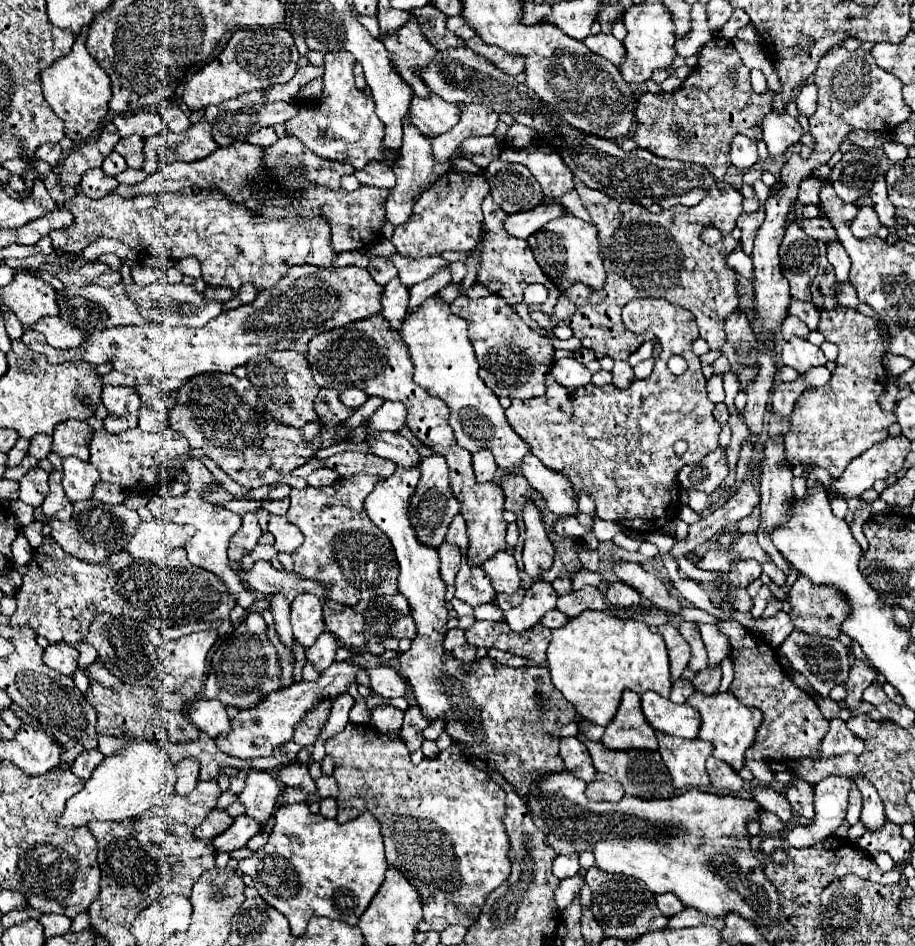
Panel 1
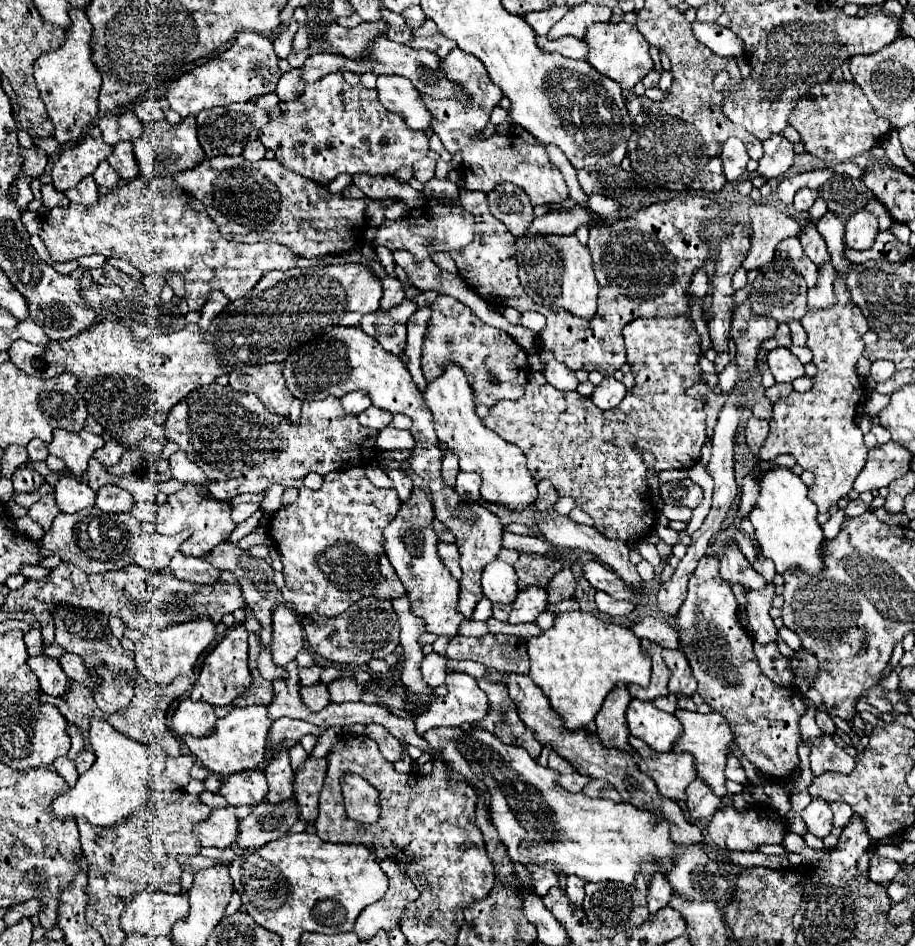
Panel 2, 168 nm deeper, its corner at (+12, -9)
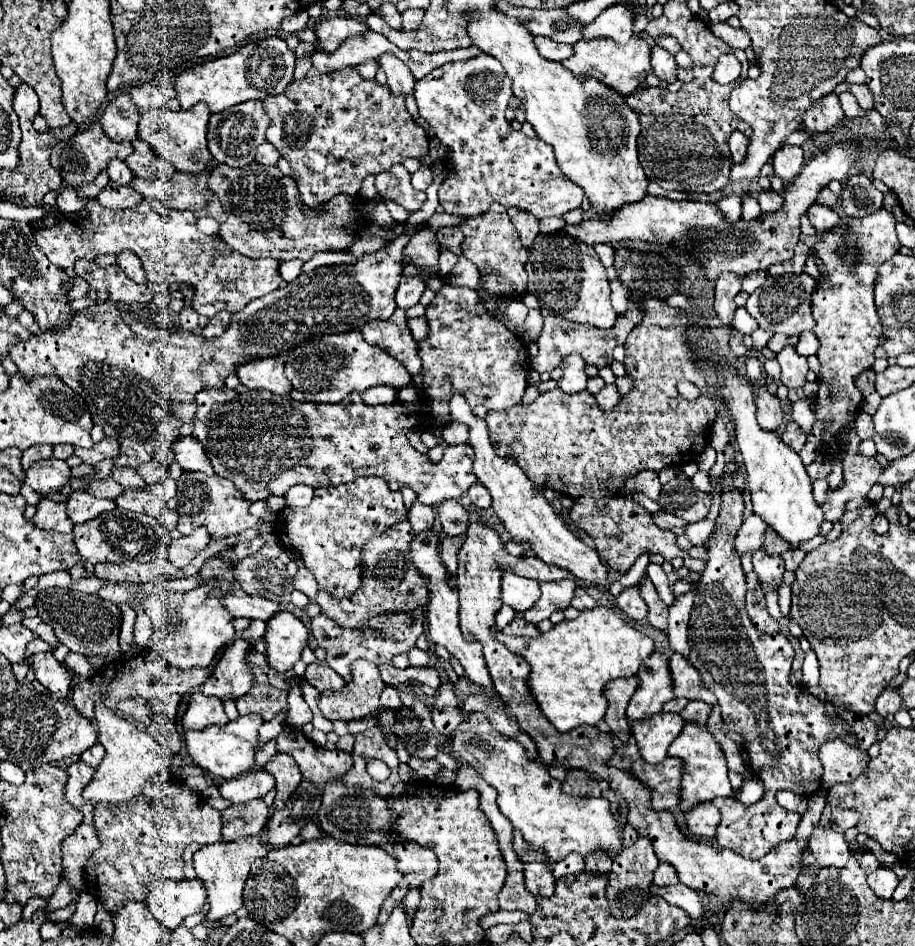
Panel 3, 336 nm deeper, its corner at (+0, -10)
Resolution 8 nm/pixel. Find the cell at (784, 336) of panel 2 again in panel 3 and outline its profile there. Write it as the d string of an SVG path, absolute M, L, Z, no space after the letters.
M773 335L771 337L771 341L767 343L767 347L771 349L771 351L781 351L783 347L787 347L787 345L795 345L797 343L797 337L785 337L785 335Z

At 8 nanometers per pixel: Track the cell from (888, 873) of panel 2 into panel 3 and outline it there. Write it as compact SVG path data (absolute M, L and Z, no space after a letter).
M877 869L871 875L867 875L867 883L869 883L869 887L875 891L875 895L879 899L891 899L891 895L893 895L899 879L889 869Z

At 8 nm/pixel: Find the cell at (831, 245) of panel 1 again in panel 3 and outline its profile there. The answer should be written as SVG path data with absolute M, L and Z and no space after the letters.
M813 203L809 207L807 217L809 217L811 225L817 229L819 235L837 227L837 225L841 225L841 217L831 207L825 207L825 205L819 205L819 203Z

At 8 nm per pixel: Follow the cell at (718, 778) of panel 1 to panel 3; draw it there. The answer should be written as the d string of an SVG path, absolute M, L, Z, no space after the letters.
M701 803L699 807L693 807L689 813L685 813L687 829L697 839L713 839L719 819L721 819L721 813L713 803Z

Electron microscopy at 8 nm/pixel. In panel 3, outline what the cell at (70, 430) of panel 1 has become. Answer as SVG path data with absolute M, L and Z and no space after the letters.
M105 437L101 443L97 443L91 449L77 447L75 455L79 455L89 465L97 465L103 459L115 459L119 455L119 443L115 439L111 439L111 437Z

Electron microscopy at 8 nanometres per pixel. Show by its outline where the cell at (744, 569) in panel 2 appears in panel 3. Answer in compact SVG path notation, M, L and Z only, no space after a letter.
M751 513L743 519L743 525L735 537L735 547L739 553L745 553L745 551L757 551L761 549L763 545L763 539L765 539L765 529L767 529L767 523L763 523L763 519L759 519L759 515Z

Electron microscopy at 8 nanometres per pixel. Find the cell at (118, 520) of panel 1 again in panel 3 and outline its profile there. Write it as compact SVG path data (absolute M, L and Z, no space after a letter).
M119 507L95 517L93 521L87 521L83 525L75 525L73 535L75 535L75 547L77 547L79 555L93 565L147 561L147 555L151 555L153 549L167 547L171 543L167 529L163 525L159 525L159 521L155 517L123 511Z

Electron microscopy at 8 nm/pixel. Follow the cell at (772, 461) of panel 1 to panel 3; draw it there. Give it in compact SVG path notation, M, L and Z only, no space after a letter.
M761 385L755 397L757 403L757 421L767 431L777 431L779 423L783 421L783 411L779 399L767 391L767 385Z

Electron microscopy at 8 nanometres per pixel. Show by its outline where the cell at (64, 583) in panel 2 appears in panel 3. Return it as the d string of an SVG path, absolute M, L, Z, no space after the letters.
M237 581L233 583L231 591L229 591L227 597L223 597L219 591L215 591L215 595L221 597L221 603L233 613L233 617L247 617L247 619L267 621L267 619L271 619L271 615L275 615L275 613L281 609L281 605L275 603L275 601L247 595L247 593L239 587Z

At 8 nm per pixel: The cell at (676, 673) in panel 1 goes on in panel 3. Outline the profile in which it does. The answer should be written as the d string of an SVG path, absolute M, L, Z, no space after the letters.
M659 651L641 665L639 679L641 685L627 707L627 719L631 725L659 713L663 703L673 699L673 679L667 667L667 657Z

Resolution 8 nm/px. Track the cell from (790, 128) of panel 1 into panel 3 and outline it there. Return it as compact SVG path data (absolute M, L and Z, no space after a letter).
M785 145L773 155L775 175L779 175L785 181L791 181L793 177L797 177L801 167L803 167L803 149L801 147Z

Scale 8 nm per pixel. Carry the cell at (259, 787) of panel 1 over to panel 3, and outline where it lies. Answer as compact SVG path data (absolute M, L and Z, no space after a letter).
M255 769L249 771L247 775L239 775L235 779L223 781L219 785L219 793L231 803L247 803L251 799L263 797L273 787L275 787L275 779L267 771Z

